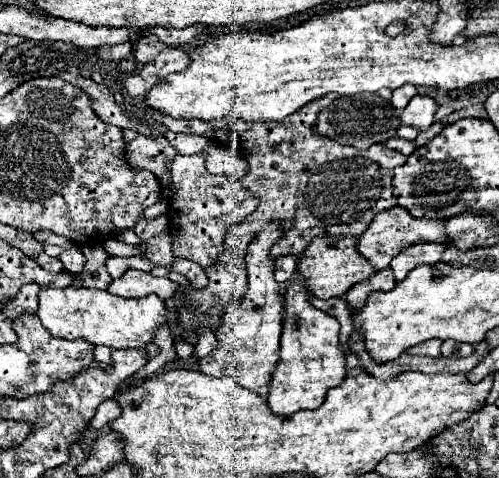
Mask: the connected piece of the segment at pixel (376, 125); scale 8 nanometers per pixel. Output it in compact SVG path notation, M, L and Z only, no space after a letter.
M355 94L355 96L341 96L331 106L323 108L317 116L315 130L317 134L331 138L343 146L355 148L369 148L373 144L385 144L389 138L397 134L401 126L399 110L391 106L389 100L383 100L379 94Z

